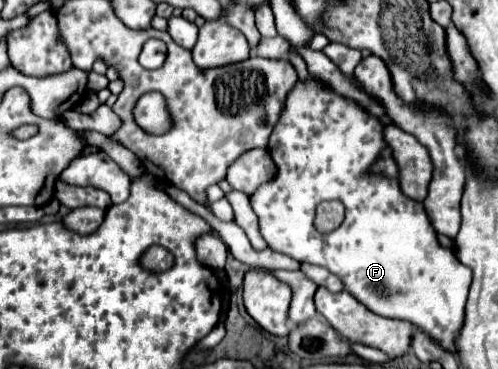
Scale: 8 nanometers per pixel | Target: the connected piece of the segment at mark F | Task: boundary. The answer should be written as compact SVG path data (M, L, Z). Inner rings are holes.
M309 79L307 83L297 81L287 97L281 119L269 137L269 151L277 163L277 175L251 195L251 205L259 217L261 235L273 251L285 253L299 263L327 267L369 311L381 317L409 321L427 333L433 343L455 353L455 337L465 319L471 271L455 257L453 249L445 249L437 243L437 233L429 227L423 203L405 197L395 179L367 173L385 147L381 131L383 125L361 111L357 103L345 101L315 79ZM331 199L341 199L345 203L345 219L331 233L315 233L315 207Z

